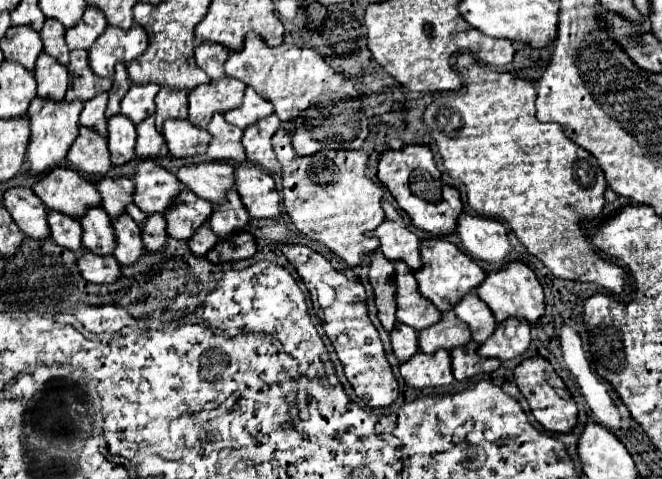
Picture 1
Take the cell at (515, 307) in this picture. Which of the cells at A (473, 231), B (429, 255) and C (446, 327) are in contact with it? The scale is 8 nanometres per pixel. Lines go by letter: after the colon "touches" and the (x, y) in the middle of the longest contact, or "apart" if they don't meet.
A: touches (501, 265)
B: touches (482, 281)
C: apart

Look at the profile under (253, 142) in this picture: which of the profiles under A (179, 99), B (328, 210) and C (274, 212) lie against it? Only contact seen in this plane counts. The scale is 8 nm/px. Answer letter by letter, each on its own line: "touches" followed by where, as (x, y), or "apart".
A: apart
B: touches (271, 142)
C: touches (263, 169)

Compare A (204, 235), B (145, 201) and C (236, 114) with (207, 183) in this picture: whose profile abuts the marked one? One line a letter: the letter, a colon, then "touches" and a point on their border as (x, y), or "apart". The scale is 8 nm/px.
A: apart
B: touches (180, 181)
C: apart

